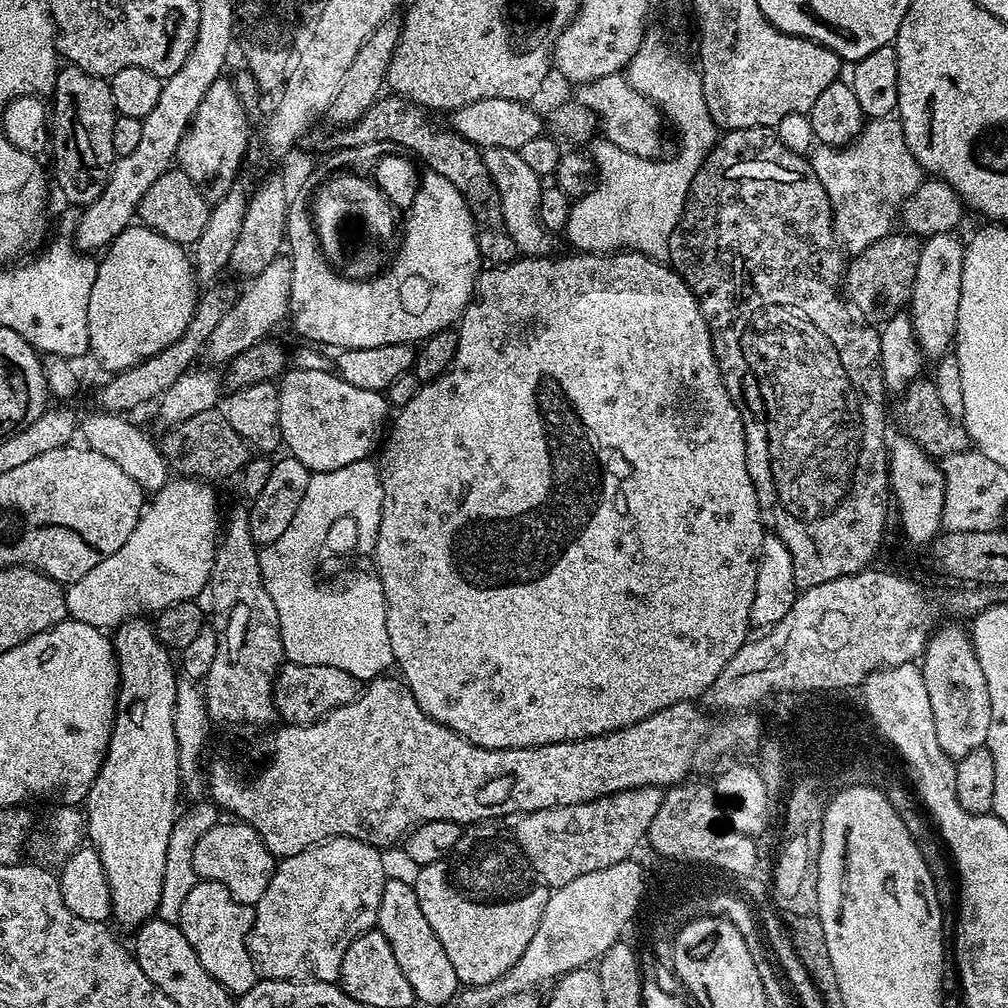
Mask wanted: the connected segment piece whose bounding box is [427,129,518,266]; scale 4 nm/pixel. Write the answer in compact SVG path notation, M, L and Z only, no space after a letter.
M447 129L434 131L434 146L436 150L432 152L432 161L427 163L427 167L442 174L462 193L475 222L476 241L479 244L481 257L487 263L496 266L512 263L518 256L516 243L505 230L505 219L502 218L500 210L501 195L498 194L494 180L489 174L481 149L463 136Z

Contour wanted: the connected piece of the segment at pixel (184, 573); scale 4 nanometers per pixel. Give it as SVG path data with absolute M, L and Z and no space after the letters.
M169 479L141 511L136 529L132 531L130 538L126 538L126 542L122 542L122 550L110 554L110 558L98 562L98 566L94 566L90 574L82 574L82 578L67 585L64 597L69 617L78 622L86 622L86 626L115 630L126 620L148 614L144 612L155 614L166 606L174 606L174 602L196 600L199 592L203 593L209 587L212 567L216 565L216 545L220 543L222 535L220 500L211 486L211 483L203 479Z

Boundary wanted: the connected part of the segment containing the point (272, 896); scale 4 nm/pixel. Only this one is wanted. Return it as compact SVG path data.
M336 836L333 840L326 840L322 844L313 844L311 848L302 850L293 856L285 856L276 865L276 871L270 878L270 886L266 886L266 894L254 906L256 917L252 923L252 929L248 935L248 952L256 964L256 971L265 980L317 980L331 984L339 981L342 970L342 958L346 958L346 950L354 938L358 938L363 932L371 932L376 928L378 918L378 906L382 902L382 890L386 873L384 873L384 860L381 849L374 848L370 844L364 844L349 836Z

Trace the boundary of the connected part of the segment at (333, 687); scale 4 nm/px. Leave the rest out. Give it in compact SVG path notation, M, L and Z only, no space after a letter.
M285 662L281 664L276 683L272 686L272 697L281 721L288 724L314 724L356 699L361 691L361 681L335 666L306 666Z

